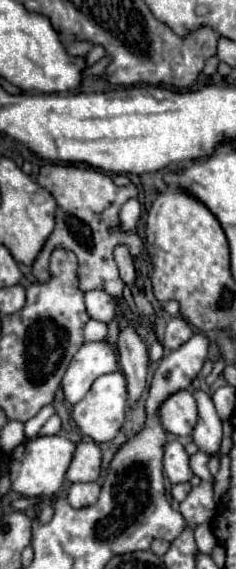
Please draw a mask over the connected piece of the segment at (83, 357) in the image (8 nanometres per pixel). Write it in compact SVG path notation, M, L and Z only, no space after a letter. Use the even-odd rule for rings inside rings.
M106 340L84 342L82 348L72 358L62 380L62 390L66 400L72 404L80 402L98 376L116 370L118 370L116 352Z

